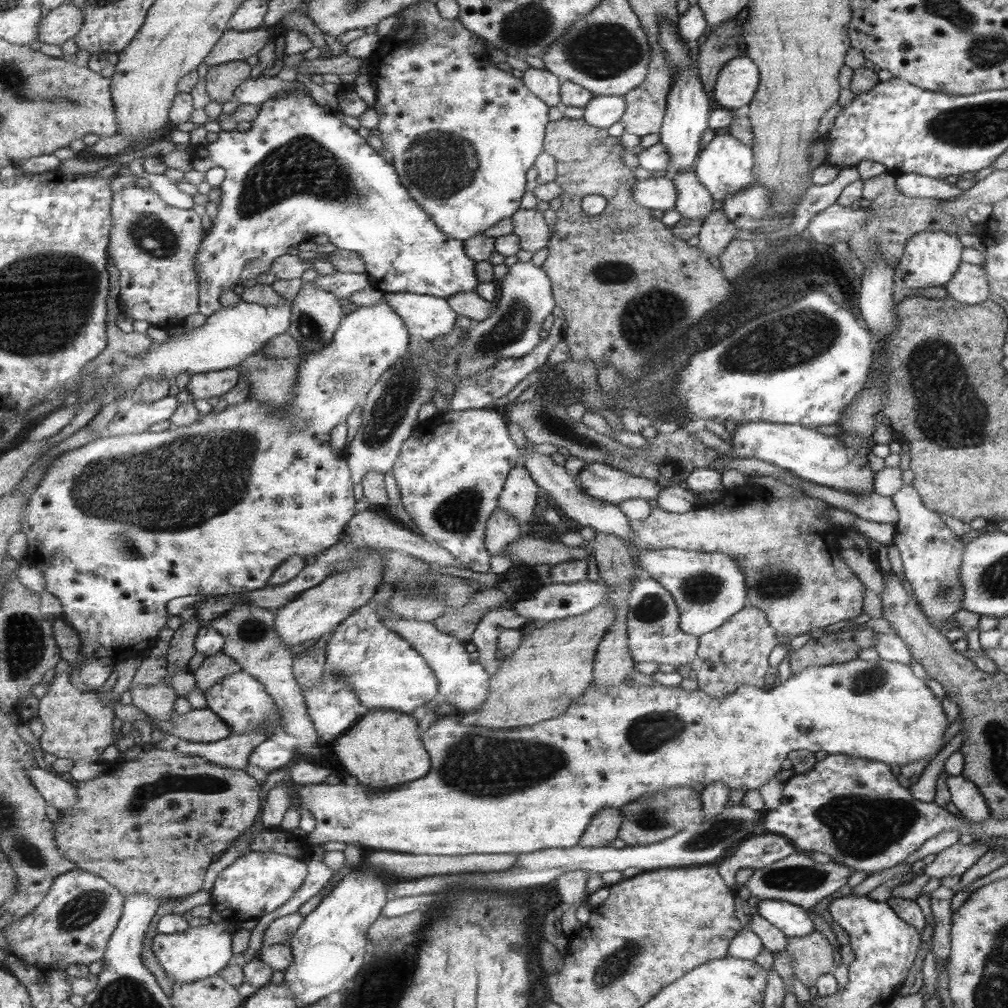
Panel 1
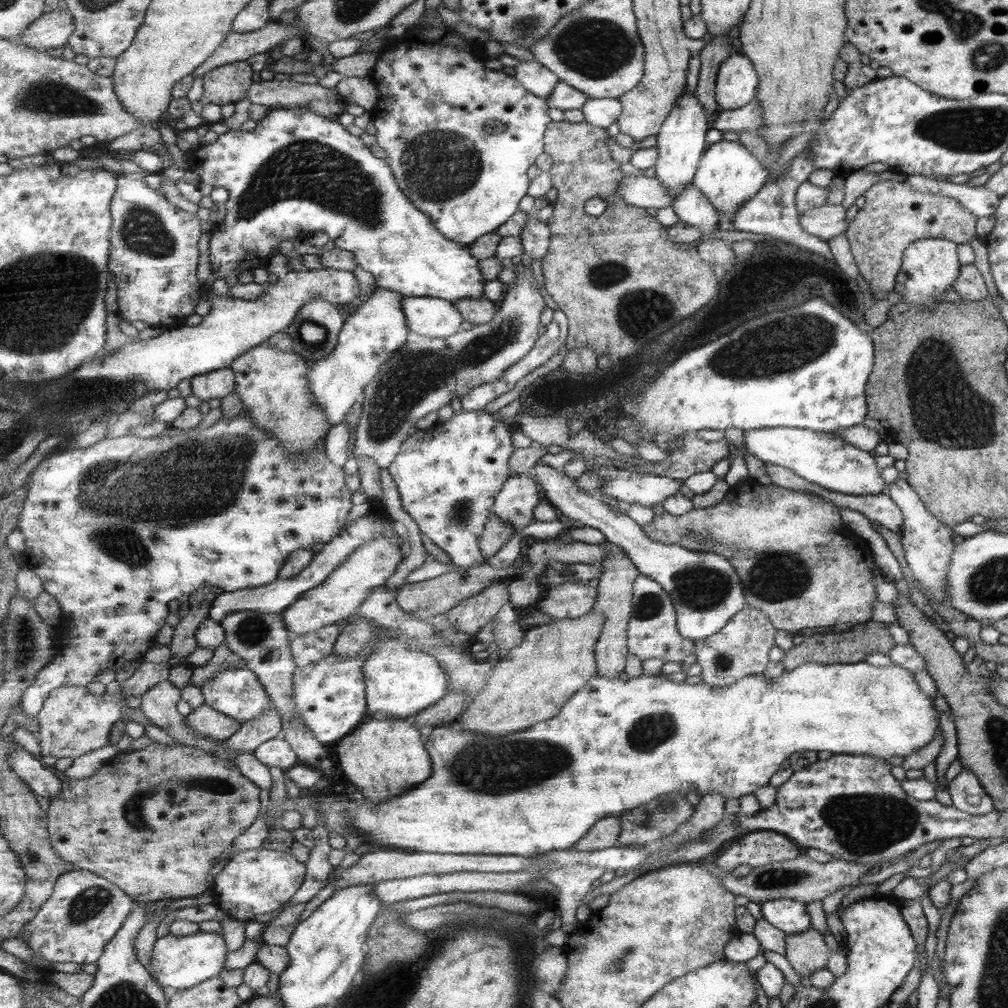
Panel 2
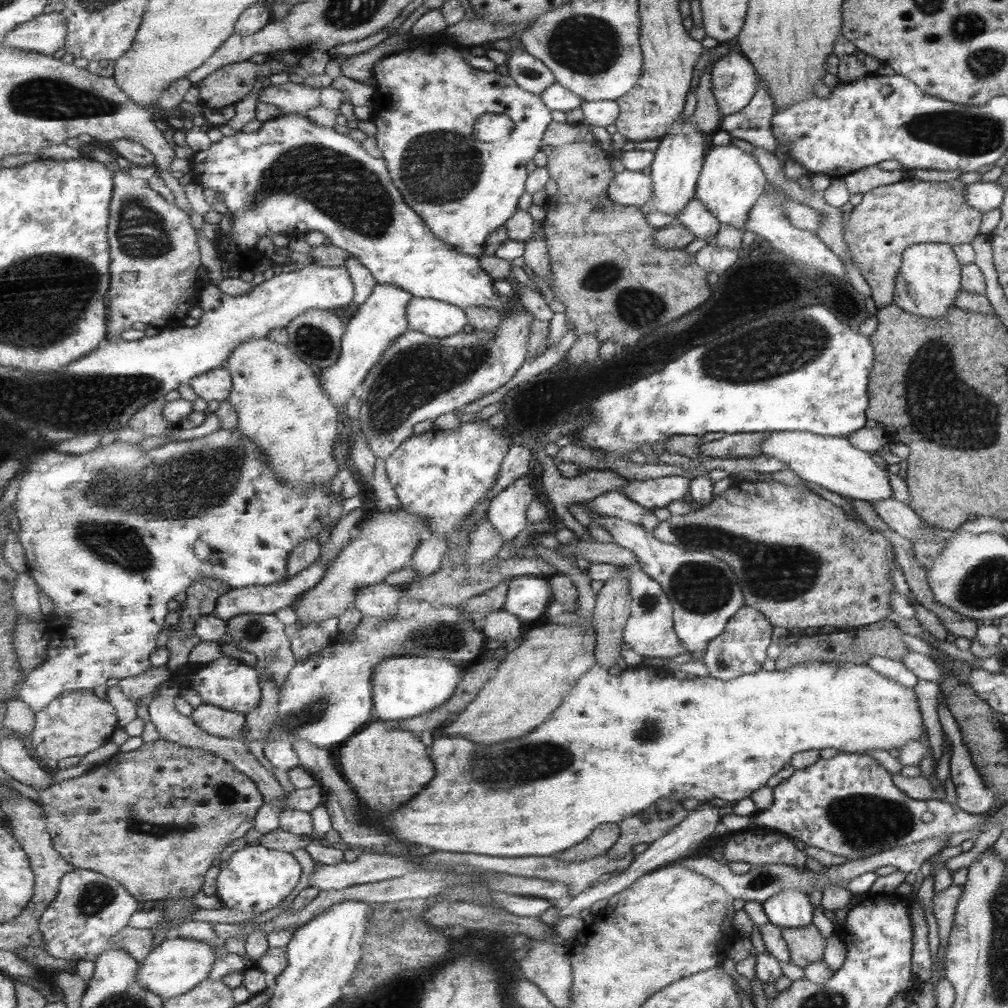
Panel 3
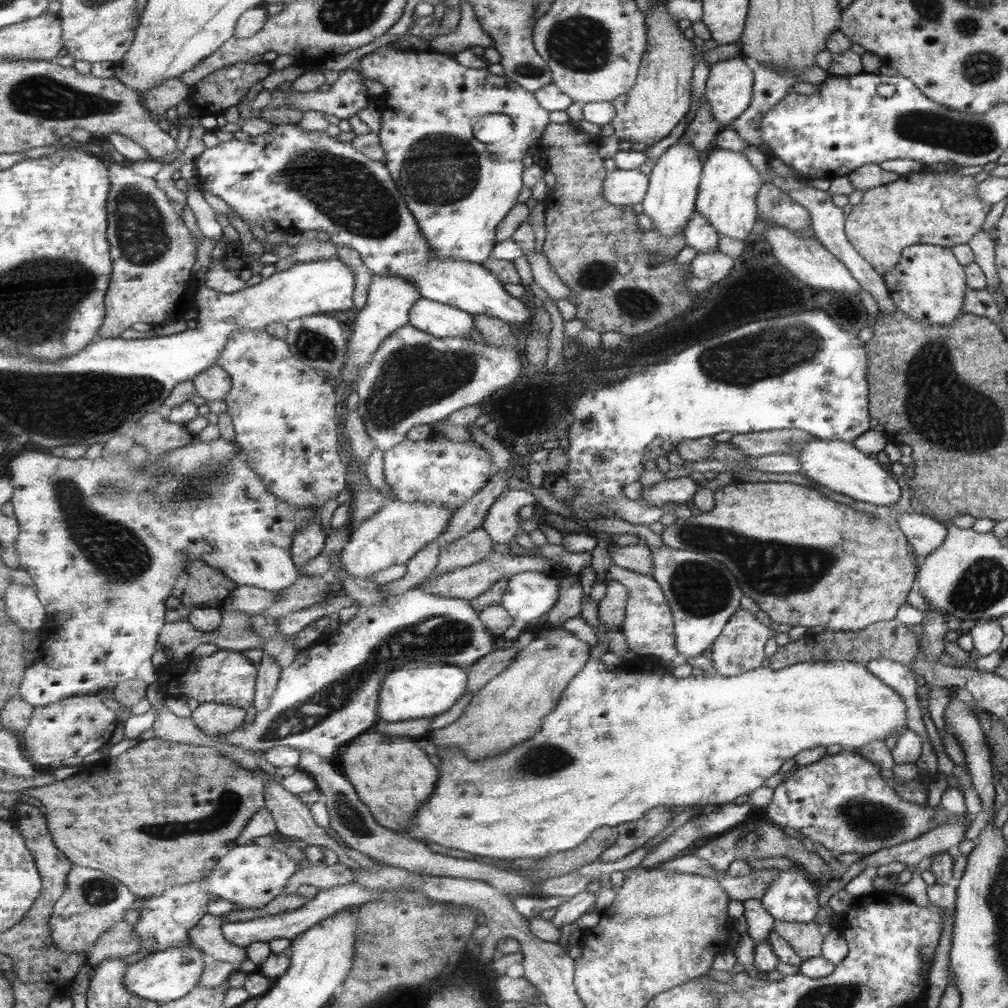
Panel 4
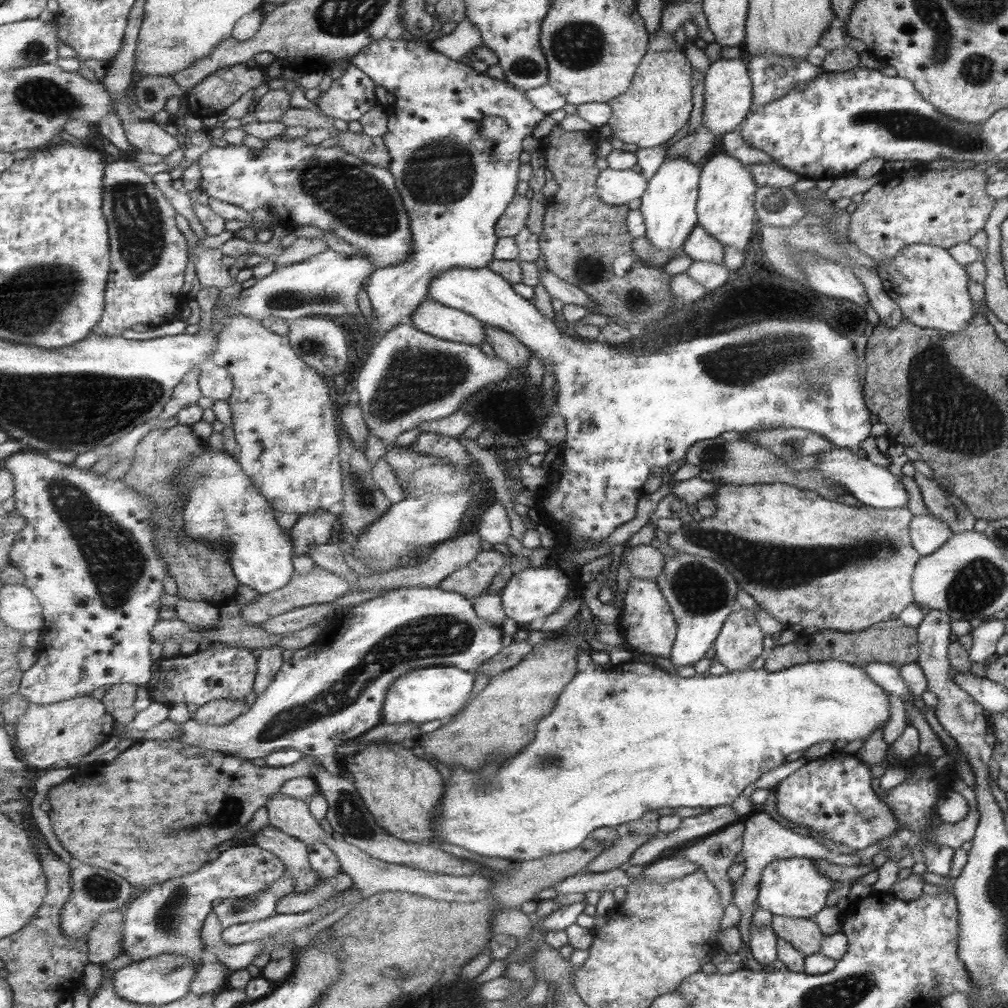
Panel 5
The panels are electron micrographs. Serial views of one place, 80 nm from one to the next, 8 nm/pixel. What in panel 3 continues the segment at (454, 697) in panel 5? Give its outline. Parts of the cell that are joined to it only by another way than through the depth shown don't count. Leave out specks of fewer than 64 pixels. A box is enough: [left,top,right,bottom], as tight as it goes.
[372,656,463,722]

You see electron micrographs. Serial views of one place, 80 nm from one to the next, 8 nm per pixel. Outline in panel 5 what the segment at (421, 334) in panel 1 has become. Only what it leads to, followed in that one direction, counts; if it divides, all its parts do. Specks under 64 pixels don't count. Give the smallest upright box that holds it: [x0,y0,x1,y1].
[412,299,487,346]

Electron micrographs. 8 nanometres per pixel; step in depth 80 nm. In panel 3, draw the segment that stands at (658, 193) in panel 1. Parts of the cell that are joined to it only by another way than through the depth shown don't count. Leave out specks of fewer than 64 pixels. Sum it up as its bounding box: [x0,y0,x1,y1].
[609,169,654,207]

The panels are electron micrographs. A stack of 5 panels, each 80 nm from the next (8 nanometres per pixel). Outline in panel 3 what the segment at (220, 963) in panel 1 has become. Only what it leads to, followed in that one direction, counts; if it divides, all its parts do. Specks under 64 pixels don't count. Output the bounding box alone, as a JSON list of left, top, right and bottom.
[138,936,217,1000]

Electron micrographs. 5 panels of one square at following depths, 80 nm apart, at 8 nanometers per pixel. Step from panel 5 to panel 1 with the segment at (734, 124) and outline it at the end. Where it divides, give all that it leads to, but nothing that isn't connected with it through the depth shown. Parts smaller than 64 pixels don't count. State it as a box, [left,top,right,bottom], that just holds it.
[716,54,760,110]

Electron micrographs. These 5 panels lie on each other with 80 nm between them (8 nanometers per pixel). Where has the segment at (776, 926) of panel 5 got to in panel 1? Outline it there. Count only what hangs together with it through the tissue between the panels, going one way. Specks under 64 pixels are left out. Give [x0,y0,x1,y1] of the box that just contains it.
[785,930,833,988]

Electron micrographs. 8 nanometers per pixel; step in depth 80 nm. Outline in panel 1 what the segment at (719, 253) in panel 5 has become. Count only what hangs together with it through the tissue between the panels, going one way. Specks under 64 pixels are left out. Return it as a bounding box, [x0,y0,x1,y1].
[672,167,712,219]

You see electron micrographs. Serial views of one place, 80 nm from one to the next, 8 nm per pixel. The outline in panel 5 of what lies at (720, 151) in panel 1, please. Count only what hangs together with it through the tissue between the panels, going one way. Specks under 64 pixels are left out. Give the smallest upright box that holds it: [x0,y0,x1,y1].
[698,153,758,250]

